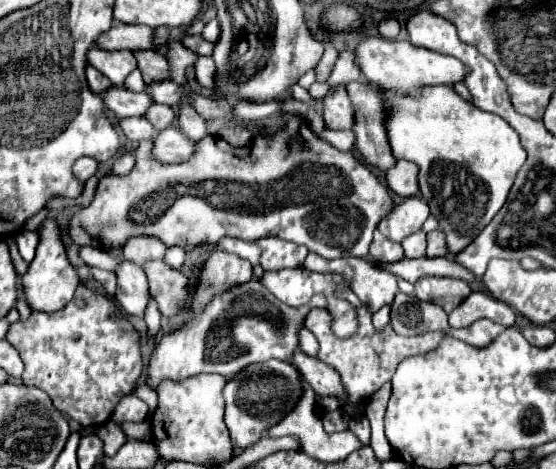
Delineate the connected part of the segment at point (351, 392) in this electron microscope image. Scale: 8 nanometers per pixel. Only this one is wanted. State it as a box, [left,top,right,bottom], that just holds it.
[306,284,448,412]

